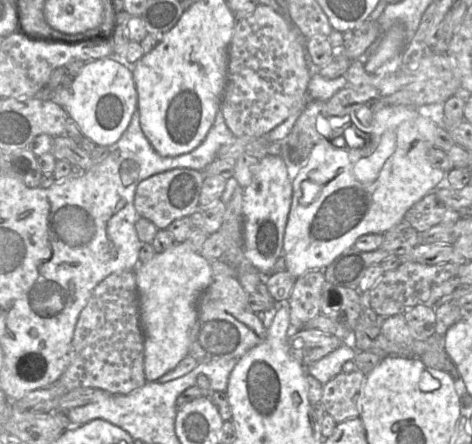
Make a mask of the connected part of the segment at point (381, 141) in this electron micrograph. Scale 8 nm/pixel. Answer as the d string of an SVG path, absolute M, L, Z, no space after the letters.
M399 104L386 105L375 112L370 123L362 123L355 110L350 112L350 117L353 125L355 125L360 131L367 135L366 145L360 149L338 148L334 146L329 140L321 139L313 146L305 163L303 165L299 165L296 176L292 181L292 202L284 232L283 256L285 258L286 271L288 271L295 278L298 278L304 273L312 270L323 271L324 268L327 267L344 250L352 247L356 240L362 235L384 234L392 227L403 222L406 212L416 202L421 200L425 195L433 192L442 184L445 184L447 172L432 166L428 159L428 151L430 146L432 146L430 145L430 141L432 140L436 123L430 119L430 117L422 116L416 107Z

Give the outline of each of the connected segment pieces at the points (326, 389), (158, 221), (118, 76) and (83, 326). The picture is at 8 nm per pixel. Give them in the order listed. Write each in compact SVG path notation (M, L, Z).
M359 371L341 372L323 385L320 403L336 424L359 418L358 397L363 379Z
M173 168L142 180L135 191L134 207L138 217L150 220L158 229L166 229L170 223L189 216L199 205L204 174L191 168Z
M109 58L85 62L69 87L59 87L55 90L47 90L45 87L34 97L49 98L63 107L68 116L77 123L83 135L98 146L109 147L116 143L128 128L137 109L137 90L132 70Z
M135 270L111 273L94 288L92 295L81 311L75 325L71 359L64 373L53 384L29 392L22 399L10 401L11 410L17 409L23 415L48 414L58 410L60 398L78 388L94 388L115 395L127 395L147 382L144 374L144 342L140 325L139 295Z

